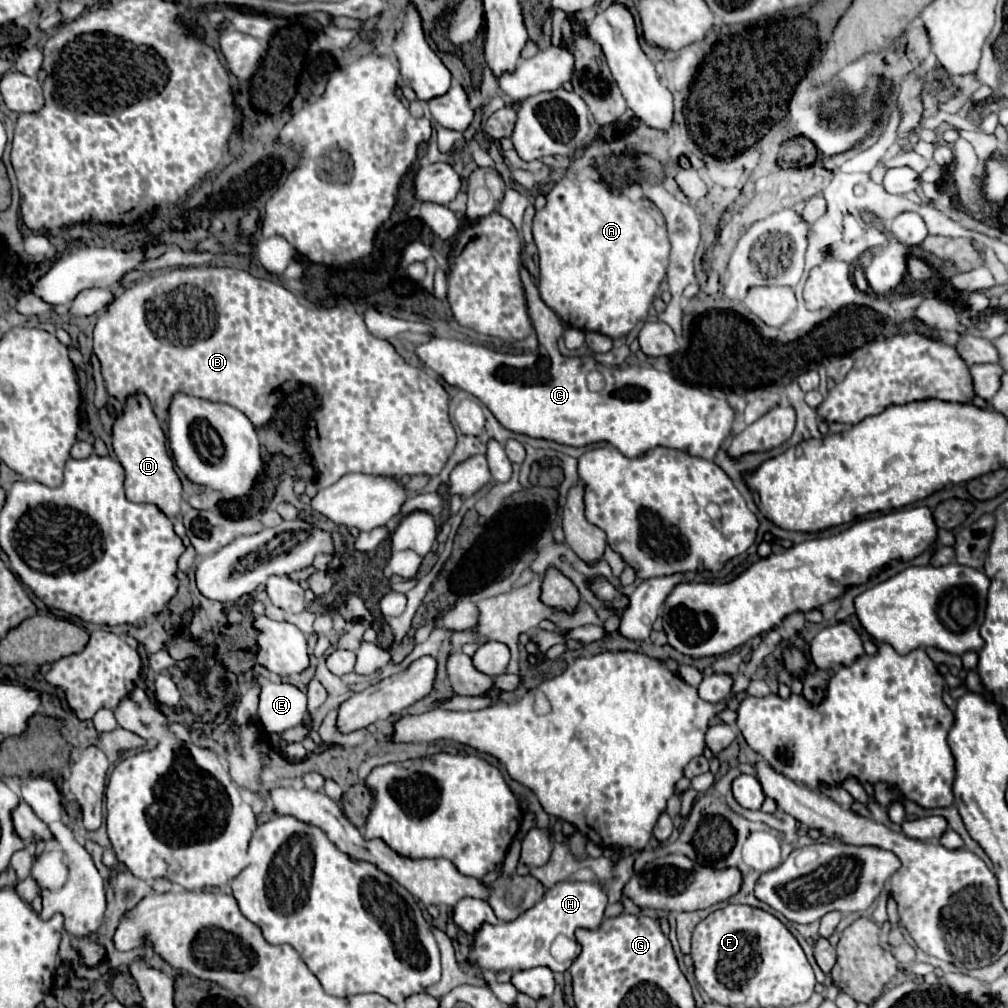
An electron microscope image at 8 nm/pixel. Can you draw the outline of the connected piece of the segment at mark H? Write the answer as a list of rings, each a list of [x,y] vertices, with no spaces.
[[[557,882],[549,888],[541,902],[537,902],[531,910],[521,914],[513,922],[501,922],[497,926],[483,924],[475,934],[475,942],[471,950],[477,954],[479,964],[489,970],[525,970],[535,966],[547,966],[553,972],[565,972],[571,962],[559,962],[551,956],[549,948],[559,934],[573,938],[575,928],[591,928],[597,930],[603,922],[603,914],[607,908],[607,894],[599,882]]]

